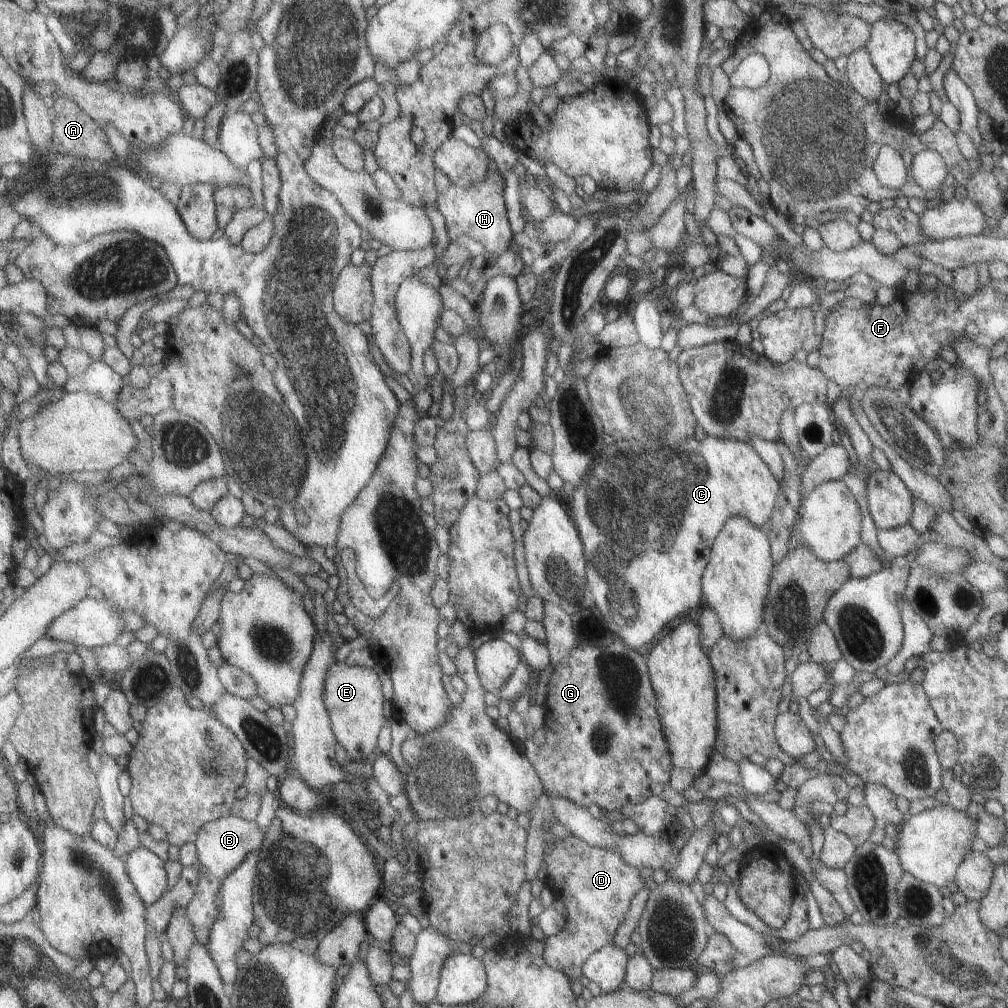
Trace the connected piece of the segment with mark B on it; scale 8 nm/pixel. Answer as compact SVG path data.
M233 814L222 816L207 823L199 831L194 842L198 850L197 868L200 870L200 883L197 895L189 904L186 904L186 913L194 924L198 942L204 945L208 942L212 926L218 917L217 895L222 888L224 878L239 868L247 855L262 847L265 840L265 830L257 825L256 821L248 821Z

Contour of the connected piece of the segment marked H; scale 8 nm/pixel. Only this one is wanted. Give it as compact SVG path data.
M489 170L483 183L462 187L450 182L445 194L439 194L436 206L445 218L445 228L450 239L469 236L479 242L489 259L497 258L509 248L514 230L506 205L506 180L500 173Z

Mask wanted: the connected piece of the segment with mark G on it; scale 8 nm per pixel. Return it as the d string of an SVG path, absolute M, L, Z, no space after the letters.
M617 640L617 642L613 642L613 644L602 647L588 646L585 642L579 642L571 651L567 664L553 668L553 672L547 682L547 688L548 693L545 703L543 704L545 708L543 728L547 733L547 738L544 744L539 748L532 747L529 744L526 751L526 755L530 758L531 764L534 764L537 776L539 776L543 783L543 792L551 797L560 797L561 799L570 800L577 804L577 806L582 806L583 808L596 804L602 811L621 811L622 808L629 803L639 804L642 800L650 796L658 796L663 788L669 785L668 778L673 768L670 763L668 746L665 742L665 734L662 732L661 719L658 716L657 702L654 700L654 691L650 684L646 658L643 656L642 651L632 649L628 644L625 644L623 640Z

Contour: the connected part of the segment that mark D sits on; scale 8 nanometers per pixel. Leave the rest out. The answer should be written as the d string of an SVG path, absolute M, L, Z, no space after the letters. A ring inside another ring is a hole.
M573 834L564 840L557 839L552 849L547 848L545 863L544 874L555 880L555 890L565 904L568 919L566 927L559 934L551 935L545 940L543 957L547 964L564 972L570 979L579 979L582 974L582 964L594 952L613 943L615 932L624 924L625 914L637 892L642 890L644 880L639 878L639 868L627 864L621 854L593 846Z

